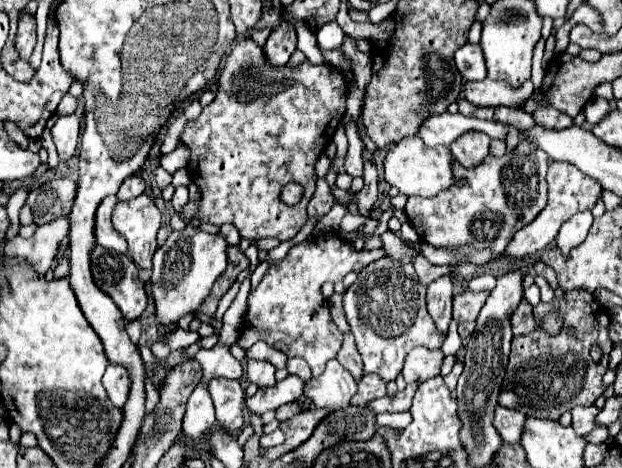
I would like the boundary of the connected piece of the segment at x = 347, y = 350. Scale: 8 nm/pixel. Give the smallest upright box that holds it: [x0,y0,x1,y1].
[337,333,363,381]

